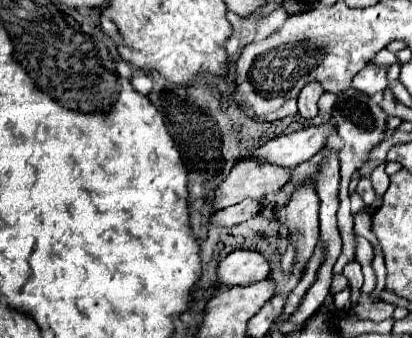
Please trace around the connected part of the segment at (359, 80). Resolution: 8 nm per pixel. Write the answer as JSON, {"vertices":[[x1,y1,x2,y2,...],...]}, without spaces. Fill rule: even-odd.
{"vertices":[[365,66,353,78,353,88,367,94,367,96,373,96,375,92,387,88,389,82,385,78,385,72,387,72,387,66]]}

